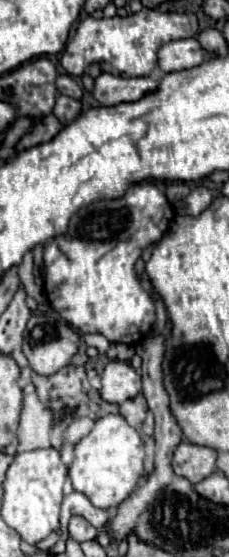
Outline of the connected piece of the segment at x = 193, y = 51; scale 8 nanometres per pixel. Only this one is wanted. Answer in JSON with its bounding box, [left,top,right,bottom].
[157,38,209,74]

